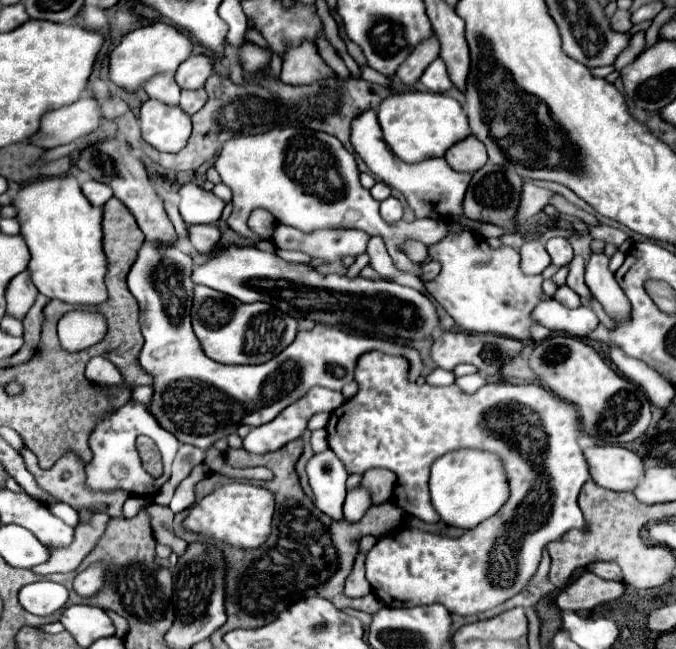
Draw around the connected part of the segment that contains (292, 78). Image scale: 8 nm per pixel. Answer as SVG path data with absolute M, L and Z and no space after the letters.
M301 44L283 56L281 80L289 86L305 86L335 78L335 72L323 62L313 44Z

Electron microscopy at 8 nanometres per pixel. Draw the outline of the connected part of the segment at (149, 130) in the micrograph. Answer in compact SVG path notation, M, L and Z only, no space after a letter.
M147 100L139 120L143 140L159 152L179 152L191 136L191 118L181 108L159 104L159 100Z

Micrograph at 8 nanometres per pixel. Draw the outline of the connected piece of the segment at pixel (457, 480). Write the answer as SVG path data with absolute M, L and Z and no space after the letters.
M459 450L435 460L431 466L431 504L447 526L475 528L479 522L491 518L507 500L507 478L497 456L489 452Z

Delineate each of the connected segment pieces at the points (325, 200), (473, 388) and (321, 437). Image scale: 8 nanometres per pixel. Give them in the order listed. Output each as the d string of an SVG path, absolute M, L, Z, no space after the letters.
M275 128L265 134L227 140L227 144L223 144L223 152L219 154L215 162L215 170L219 172L221 182L227 184L233 192L233 212L227 224L245 238L251 238L251 230L247 228L247 218L251 210L255 208L265 208L275 216L279 224L295 226L305 232L317 230L317 228L357 228L357 230L367 232L369 236L381 236L385 240L389 256L393 258L393 264L401 270L415 272L419 276L419 266L411 264L411 260L401 252L401 244L405 244L407 240L419 240L429 246L443 240L443 236L447 236L449 232L467 228L467 226L451 226L447 222L427 220L427 218L415 220L411 224L405 220L399 220L393 224L385 222L379 214L379 202L369 194L369 190L365 190L359 184L359 170L357 170L353 154L349 154L345 146L327 132L311 132L307 128Z
M471 374L471 376L463 376L455 380L455 386L461 388L463 394L475 394L481 386L485 386L485 378L479 374Z
M315 430L311 434L311 448L313 448L313 452L327 450L327 436L325 434L327 434L325 430Z

